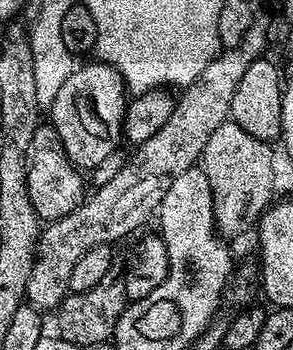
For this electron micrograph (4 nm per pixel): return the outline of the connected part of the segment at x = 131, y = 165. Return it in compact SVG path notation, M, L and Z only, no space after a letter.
M255 22L248 34L244 34L244 42L240 42L240 46L219 52L215 60L204 66L204 74L181 91L172 110L172 118L168 118L168 123L157 134L152 134L148 142L131 151L134 153L130 161L115 176L108 177L95 192L93 189L81 206L72 210L72 214L49 221L41 229L38 248L34 251L32 274L28 274L26 283L29 303L39 310L57 309L70 292L72 266L80 262L83 254L88 254L92 246L117 245L117 240L132 235L149 216L151 219L157 213L173 180L201 161L208 138L212 138L216 126L224 123L230 115L232 93L236 91L240 77L254 60L265 53L262 52L265 48L266 28L262 22Z

